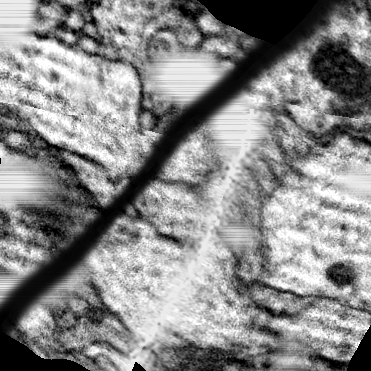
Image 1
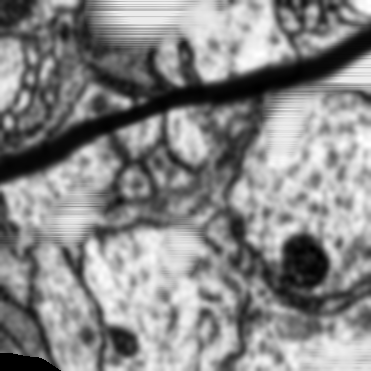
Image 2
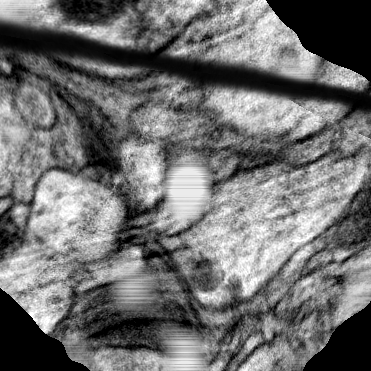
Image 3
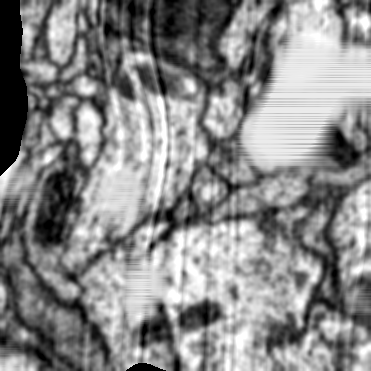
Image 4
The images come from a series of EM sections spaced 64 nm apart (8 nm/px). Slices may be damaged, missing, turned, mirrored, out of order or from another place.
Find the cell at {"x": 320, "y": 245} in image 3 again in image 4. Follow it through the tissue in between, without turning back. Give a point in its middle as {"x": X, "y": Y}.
{"x": 89, "y": 117}

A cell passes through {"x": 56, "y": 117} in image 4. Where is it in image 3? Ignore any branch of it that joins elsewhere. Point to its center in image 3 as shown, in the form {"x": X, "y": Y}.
{"x": 296, "y": 294}

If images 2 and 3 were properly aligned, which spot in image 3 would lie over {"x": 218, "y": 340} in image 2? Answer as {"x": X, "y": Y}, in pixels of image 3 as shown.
{"x": 207, "y": 35}

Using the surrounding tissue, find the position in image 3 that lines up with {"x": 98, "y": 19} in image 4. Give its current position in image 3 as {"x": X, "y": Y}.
{"x": 214, "y": 355}

